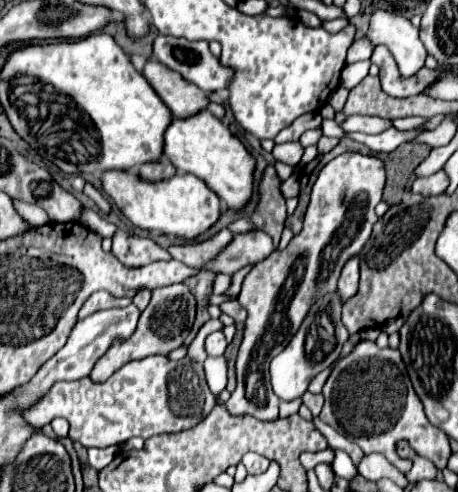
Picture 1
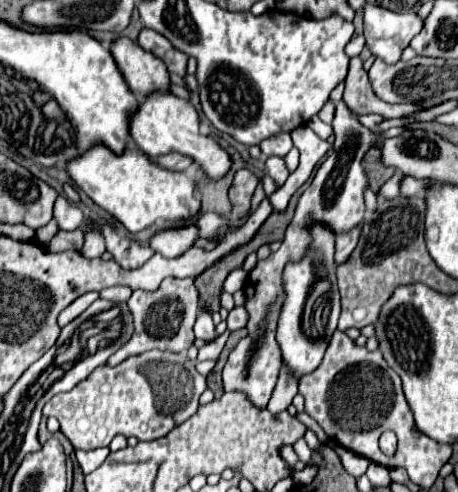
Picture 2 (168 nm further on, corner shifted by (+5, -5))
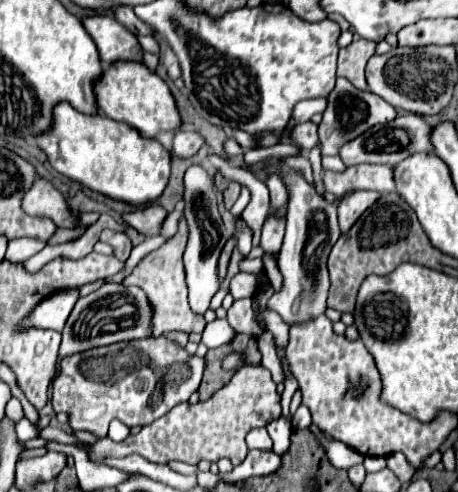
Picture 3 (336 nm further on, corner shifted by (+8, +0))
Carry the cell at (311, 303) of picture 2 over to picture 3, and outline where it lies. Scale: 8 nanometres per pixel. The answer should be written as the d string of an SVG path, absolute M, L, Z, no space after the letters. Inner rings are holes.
M278 160L276 168L288 192L286 234L284 234L282 250L278 254L278 266L284 276L284 286L278 294L272 294L272 298L268 300L268 308L276 310L286 324L296 324L314 318L318 314L324 314L326 310L326 296L330 284L326 258L330 254L330 248L340 238L340 228L336 218L336 206L340 200L328 204L324 198L316 194L316 190L304 180L302 174L286 166L282 160Z

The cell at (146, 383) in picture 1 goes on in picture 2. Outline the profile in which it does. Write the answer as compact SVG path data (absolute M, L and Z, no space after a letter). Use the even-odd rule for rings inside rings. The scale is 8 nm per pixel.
M147 351L125 359L117 367L99 365L85 381L73 387L69 393L55 395L45 407L45 417L55 417L61 423L61 433L71 441L75 451L91 451L97 447L109 447L115 435L137 437L139 441L153 441L167 435L179 423L187 421L197 413L199 397L207 389L207 381L197 373L195 365L187 359L187 353L167 353L167 351Z

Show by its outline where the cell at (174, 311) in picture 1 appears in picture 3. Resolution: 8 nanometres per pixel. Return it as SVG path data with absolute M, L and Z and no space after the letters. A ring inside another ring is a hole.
M184 220L178 222L178 232L166 240L160 248L152 250L150 254L146 254L138 266L134 268L134 272L124 280L126 286L140 286L152 308L154 308L154 322L152 322L152 330L154 336L160 336L168 330L182 330L182 332L204 332L206 320L202 314L192 314L192 308L188 306L188 296L186 296L186 280L184 280L184 264L182 264L182 252L186 248L186 224Z

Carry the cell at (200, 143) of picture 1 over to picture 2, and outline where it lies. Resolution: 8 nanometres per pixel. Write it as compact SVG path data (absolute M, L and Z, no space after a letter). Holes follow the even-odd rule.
M153 93L141 103L139 111L131 119L131 139L151 159L167 153L189 155L211 181L223 179L233 163L229 153L215 139L199 133L199 113L195 107L189 101L175 97L173 93Z

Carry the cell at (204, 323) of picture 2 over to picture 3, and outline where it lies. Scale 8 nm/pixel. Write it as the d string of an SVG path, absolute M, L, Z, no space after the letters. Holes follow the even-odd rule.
M190 166L184 174L184 220L188 222L188 244L184 250L184 270L186 284L190 290L190 308L196 314L204 314L210 308L210 300L220 288L218 284L218 258L228 240L226 228L218 212L214 178L202 166Z

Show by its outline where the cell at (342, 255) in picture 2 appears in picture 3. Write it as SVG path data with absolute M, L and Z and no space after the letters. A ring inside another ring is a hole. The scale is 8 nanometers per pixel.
M356 190L348 196L344 196L338 204L338 220L340 220L340 230L348 232L352 224L360 218L360 214L372 206L380 198L378 192L372 190Z

